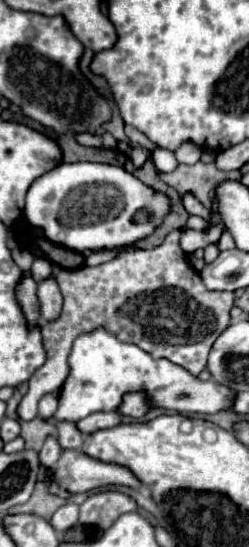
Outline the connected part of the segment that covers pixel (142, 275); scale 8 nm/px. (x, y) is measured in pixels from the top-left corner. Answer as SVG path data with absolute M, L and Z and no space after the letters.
M171 231L165 237L165 241L153 249L121 249L115 259L101 263L97 267L83 265L79 269L61 269L55 275L59 289L63 293L63 311L59 319L43 323L41 327L43 345L47 349L47 361L29 379L29 391L17 409L23 421L37 417L37 403L45 393L53 393L61 389L61 383L69 373L67 357L73 339L81 335L81 331L93 331L93 327L109 327L109 331L113 331L119 339L125 339L127 343L137 343L143 351L149 351L151 355L157 357L165 357L185 367L193 375L199 375L205 369L213 339L217 339L217 335L231 323L229 311L233 307L233 293L205 289L199 273L195 273L189 257L179 247L179 235L181 231Z

